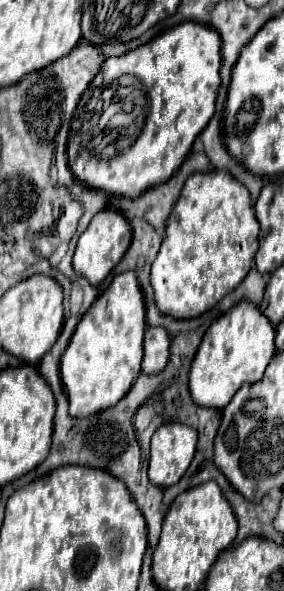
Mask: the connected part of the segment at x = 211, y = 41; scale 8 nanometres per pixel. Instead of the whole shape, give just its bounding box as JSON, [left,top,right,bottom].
[68,22,220,198]

